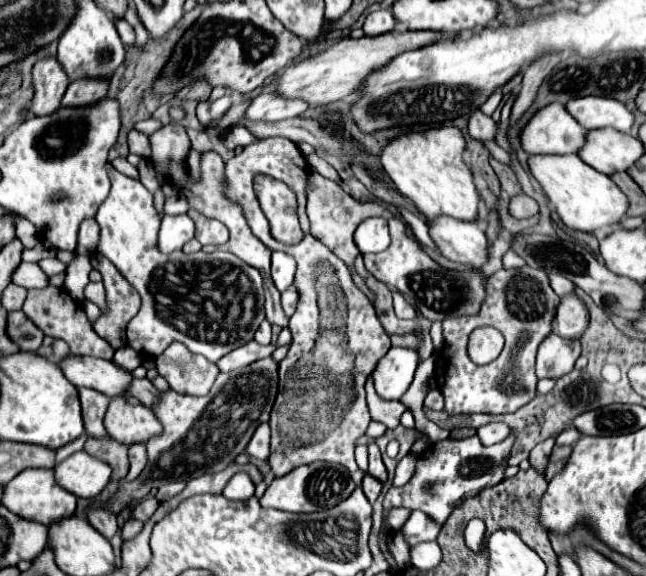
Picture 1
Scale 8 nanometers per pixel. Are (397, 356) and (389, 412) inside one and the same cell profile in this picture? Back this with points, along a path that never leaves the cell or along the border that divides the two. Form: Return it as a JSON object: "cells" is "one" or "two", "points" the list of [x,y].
{"cells":"two","points":[[372,373],[372,377],[374,379],[374,387],[376,388],[378,395],[380,395],[382,399],[401,400]]}

